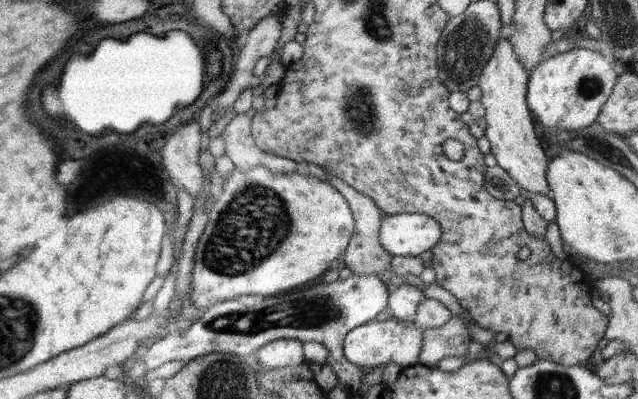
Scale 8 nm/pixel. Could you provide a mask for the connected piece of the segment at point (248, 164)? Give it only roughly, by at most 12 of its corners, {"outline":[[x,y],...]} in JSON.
{"outline":[[256,110],[238,113],[224,129],[226,153],[240,171],[263,165],[294,173],[296,162],[256,146]]}

